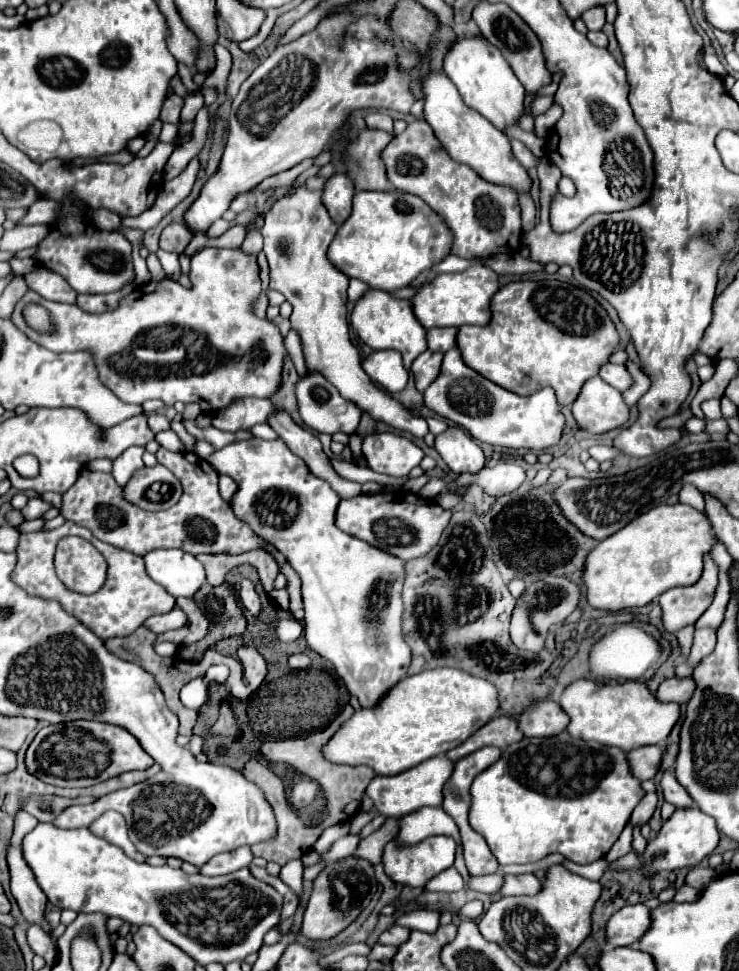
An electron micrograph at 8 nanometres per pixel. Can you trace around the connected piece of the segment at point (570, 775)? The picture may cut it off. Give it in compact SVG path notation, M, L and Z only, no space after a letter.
M567 733L555 737L529 737L511 743L501 759L479 773L471 783L469 825L481 833L501 865L533 863L551 853L561 853L575 863L593 863L603 857L619 839L631 811L645 791L629 773L625 751L603 747L595 741L571 739Z

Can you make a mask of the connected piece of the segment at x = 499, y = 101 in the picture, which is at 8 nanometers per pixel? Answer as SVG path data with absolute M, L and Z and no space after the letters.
M457 37L453 49L445 57L445 73L455 83L465 105L481 113L501 133L507 133L507 129L515 127L521 115L525 115L525 89L519 85L519 79L503 59L501 51L495 49L487 39Z

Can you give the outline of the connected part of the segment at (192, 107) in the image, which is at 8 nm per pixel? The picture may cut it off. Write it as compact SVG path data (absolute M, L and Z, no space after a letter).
M188 95L183 99L181 119L183 119L183 123L191 123L195 119L197 111L203 107L203 95Z

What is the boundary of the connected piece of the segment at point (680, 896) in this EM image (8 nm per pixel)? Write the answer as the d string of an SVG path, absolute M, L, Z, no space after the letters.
M683 885L683 887L677 889L673 901L685 903L685 901L697 901L697 897L699 897L699 891L697 891L697 889L693 889L693 887L689 887L689 885Z

